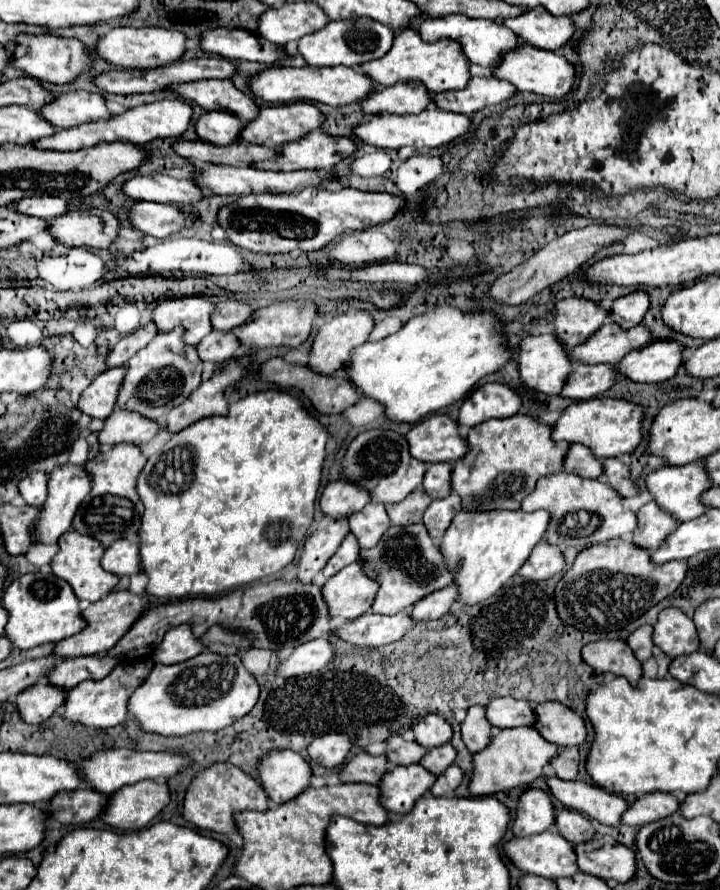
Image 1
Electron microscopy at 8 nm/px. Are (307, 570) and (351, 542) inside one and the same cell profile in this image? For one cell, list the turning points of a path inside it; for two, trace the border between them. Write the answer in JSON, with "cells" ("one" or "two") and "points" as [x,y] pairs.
{"cells":"two","points":[[322,572],[328,560],[338,551],[344,538],[351,533]]}

